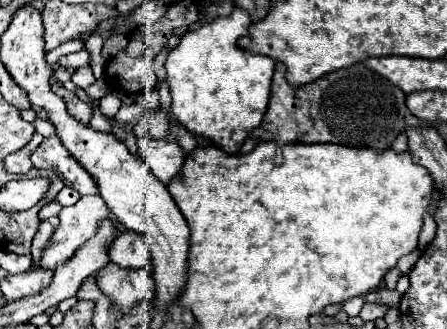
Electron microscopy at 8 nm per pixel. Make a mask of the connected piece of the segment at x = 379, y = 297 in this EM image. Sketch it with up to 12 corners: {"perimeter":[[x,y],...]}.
{"perimeter":[[378,289],[366,295],[368,303],[398,307],[400,293]]}

